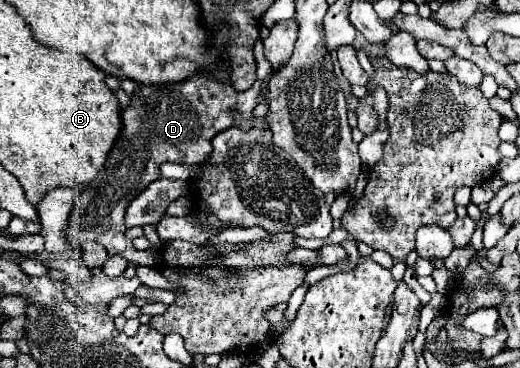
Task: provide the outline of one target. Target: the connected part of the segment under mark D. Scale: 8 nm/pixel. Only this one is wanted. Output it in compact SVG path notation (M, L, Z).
M193 75L183 83L139 85L131 95L131 105L121 111L123 135L117 139L105 169L95 177L91 187L83 189L75 203L69 219L69 239L77 245L97 241L109 255L119 253L137 265L159 267L159 261L151 251L137 251L131 245L131 239L125 237L125 211L129 203L159 177L159 165L163 161L183 165L197 165L205 161L213 149L211 139L233 127L237 121L249 119L253 121L253 127L265 127L265 119L253 115L259 93L261 81L255 81L247 91L235 91L229 81L209 75Z

